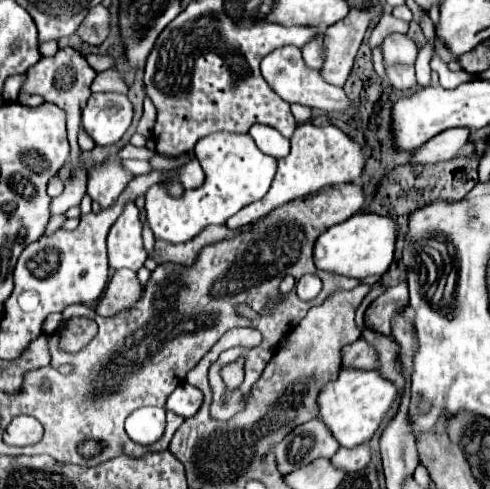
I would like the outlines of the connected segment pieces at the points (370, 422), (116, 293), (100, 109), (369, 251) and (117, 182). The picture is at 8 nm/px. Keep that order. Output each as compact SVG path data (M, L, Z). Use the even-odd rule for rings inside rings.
M343 369L339 377L335 381L325 383L317 395L319 419L327 425L327 429L333 433L341 447L351 449L361 443L367 443L373 437L397 395L399 389L387 379L383 379L375 369L373 371Z
M119 269L113 273L103 297L95 305L97 315L115 315L132 308L141 297L141 285L137 273L131 269Z
M93 93L81 113L81 125L97 145L117 143L133 119L133 105L121 93Z
M357 213L347 221L335 227L329 227L325 233L319 235L313 249L313 261L317 269L323 269L335 275L353 277L353 279L383 275L393 263L395 237L397 237L397 223L393 219L373 215L373 213Z
M105 159L103 163L93 165L87 173L87 193L93 201L99 201L101 207L109 207L133 177L135 175L129 173L121 161Z

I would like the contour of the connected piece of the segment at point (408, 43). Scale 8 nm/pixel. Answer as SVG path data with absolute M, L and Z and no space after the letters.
M389 35L383 45L383 57L385 57L385 65L395 65L395 63L407 63L413 65L417 59L417 47L415 43L407 37L407 35Z

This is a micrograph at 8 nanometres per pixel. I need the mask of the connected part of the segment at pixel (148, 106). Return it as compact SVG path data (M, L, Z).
M145 99L145 113L141 117L141 121L137 125L137 133L144 136L151 135L155 124L155 107L153 103L149 103L149 99Z

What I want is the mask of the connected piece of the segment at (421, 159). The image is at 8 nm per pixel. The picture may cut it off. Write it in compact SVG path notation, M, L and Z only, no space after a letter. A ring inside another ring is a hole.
M465 127L447 129L441 135L435 135L433 139L429 139L425 145L421 145L413 153L411 163L429 165L429 163L439 163L439 161L449 161L457 155L457 151L461 151L467 145L467 137L469 137L469 129Z

